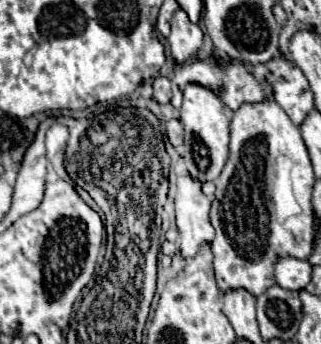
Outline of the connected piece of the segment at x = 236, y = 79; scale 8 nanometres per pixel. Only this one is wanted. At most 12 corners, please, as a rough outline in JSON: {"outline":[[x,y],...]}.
{"outline":[[215,55],[185,63],[173,75],[175,109],[183,87],[199,83],[237,111],[273,97],[251,63]]}

